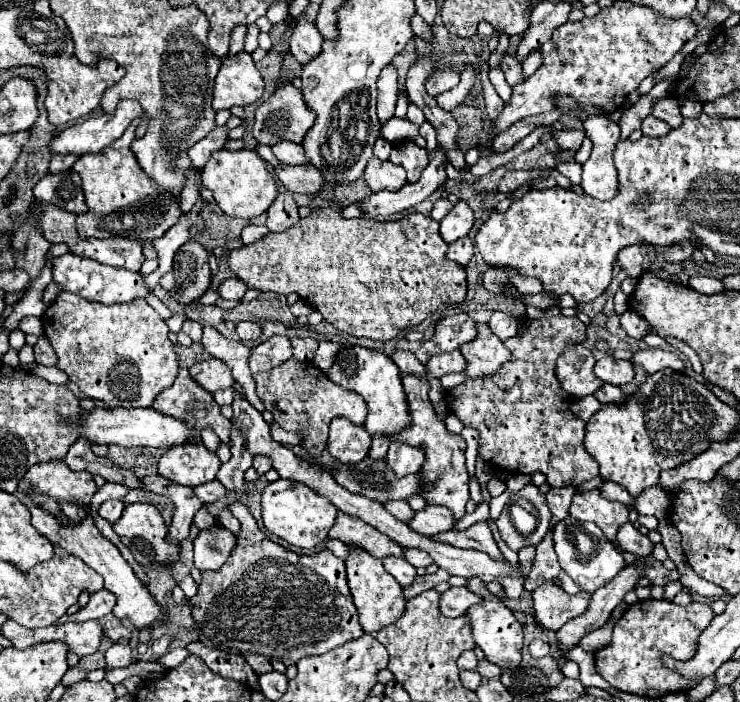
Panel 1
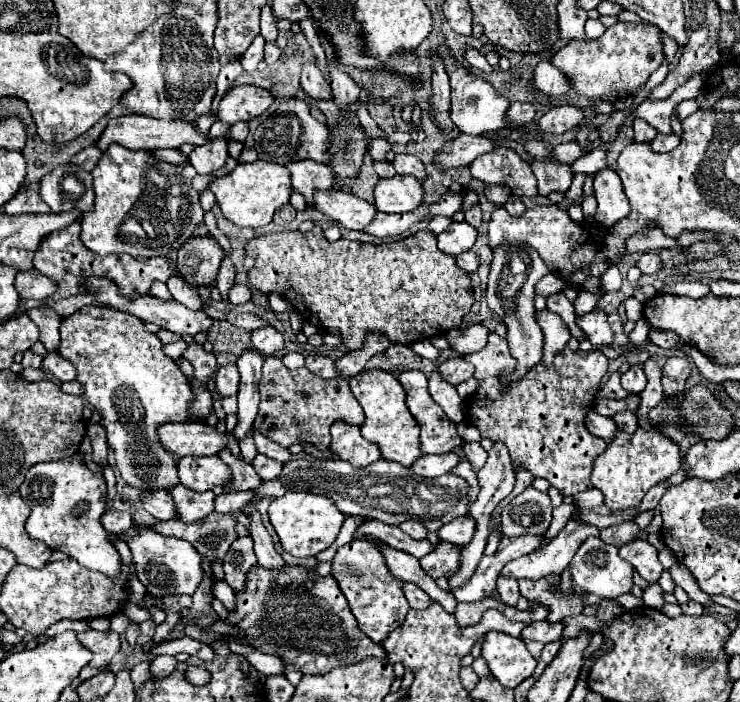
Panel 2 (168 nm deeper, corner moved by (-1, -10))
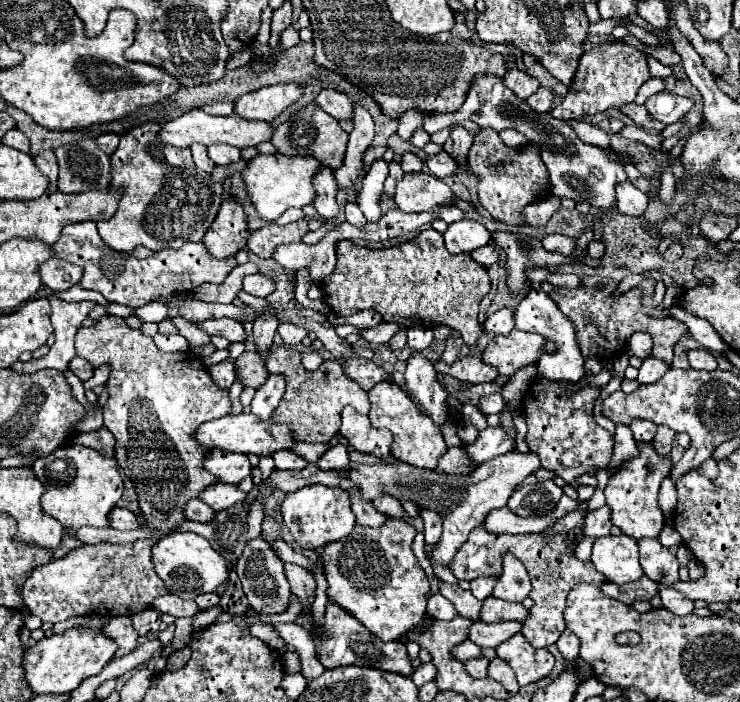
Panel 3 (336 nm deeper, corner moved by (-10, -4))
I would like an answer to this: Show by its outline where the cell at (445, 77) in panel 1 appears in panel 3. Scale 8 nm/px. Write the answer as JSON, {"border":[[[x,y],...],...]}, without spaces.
{"border":[[[406,111],[402,117],[400,117],[400,125],[398,125],[398,137],[402,141],[408,141],[416,129],[422,127],[422,119],[424,119],[424,113],[422,111]]]}

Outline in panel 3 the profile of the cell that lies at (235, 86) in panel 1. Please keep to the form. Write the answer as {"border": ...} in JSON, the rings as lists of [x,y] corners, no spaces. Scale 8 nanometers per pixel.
{"border":[[[280,83],[262,87],[248,95],[242,95],[236,101],[234,113],[244,119],[260,119],[260,121],[274,121],[286,107],[296,103],[304,95],[298,83]]]}

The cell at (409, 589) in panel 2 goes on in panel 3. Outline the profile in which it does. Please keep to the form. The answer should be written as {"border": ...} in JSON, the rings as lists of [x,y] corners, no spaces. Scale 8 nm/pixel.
{"border":[[[440,593],[428,595],[428,617],[442,619],[442,621],[450,621],[456,615],[458,615],[458,611],[454,609],[454,605],[446,597],[442,597]]]}

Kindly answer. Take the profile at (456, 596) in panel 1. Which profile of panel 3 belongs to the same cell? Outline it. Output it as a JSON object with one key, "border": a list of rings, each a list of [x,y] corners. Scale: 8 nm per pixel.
{"border":[[[488,597],[482,607],[480,619],[486,623],[498,623],[498,621],[524,621],[528,617],[528,609],[522,603],[508,603],[502,599]]]}

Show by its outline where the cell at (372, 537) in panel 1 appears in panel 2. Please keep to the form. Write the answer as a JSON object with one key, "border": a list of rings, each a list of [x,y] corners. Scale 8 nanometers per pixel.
{"border":[[[355,535],[353,539],[365,539],[365,541],[373,541],[373,543],[377,543],[379,549],[381,549],[381,553],[383,553],[383,557],[385,557],[385,563],[387,563],[389,571],[391,571],[395,577],[419,585],[431,599],[439,601],[439,603],[443,605],[445,611],[449,611],[449,613],[455,611],[455,603],[457,603],[457,601],[455,601],[453,593],[451,593],[451,591],[443,591],[443,589],[439,589],[437,583],[435,583],[435,581],[421,569],[419,559],[415,559],[413,555],[407,555],[407,553],[403,553],[403,551],[393,549],[391,545],[383,543],[383,541],[377,539],[377,537]]]}

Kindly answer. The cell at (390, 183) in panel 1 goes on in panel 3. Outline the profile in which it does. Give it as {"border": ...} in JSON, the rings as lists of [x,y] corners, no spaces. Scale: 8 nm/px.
{"border":[[[406,173],[404,179],[396,185],[396,205],[404,213],[422,213],[432,211],[438,205],[456,205],[462,211],[468,211],[470,205],[462,199],[458,199],[452,189],[436,177],[430,177],[430,173]]]}

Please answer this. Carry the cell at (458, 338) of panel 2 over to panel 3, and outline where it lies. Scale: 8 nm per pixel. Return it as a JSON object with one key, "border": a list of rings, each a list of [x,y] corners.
{"border":[[[504,307],[496,311],[484,323],[484,331],[494,335],[506,335],[512,329],[514,329],[514,307]]]}

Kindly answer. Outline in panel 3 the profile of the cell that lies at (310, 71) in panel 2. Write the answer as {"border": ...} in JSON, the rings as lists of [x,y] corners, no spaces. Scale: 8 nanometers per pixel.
{"border":[[[324,89],[318,97],[316,103],[334,119],[344,119],[344,121],[352,121],[354,117],[354,101],[334,89]]]}

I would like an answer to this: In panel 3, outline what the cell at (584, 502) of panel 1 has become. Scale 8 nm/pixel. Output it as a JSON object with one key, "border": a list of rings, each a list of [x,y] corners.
{"border":[[[658,585],[660,599],[662,599],[662,605],[676,613],[676,615],[692,615],[694,613],[694,603],[684,595],[680,593],[678,589],[670,587],[664,587],[664,585]]]}

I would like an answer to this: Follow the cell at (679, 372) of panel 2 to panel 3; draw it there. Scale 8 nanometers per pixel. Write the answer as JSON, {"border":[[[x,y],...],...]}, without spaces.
{"border":[[[694,349],[688,351],[688,361],[692,369],[704,369],[704,371],[714,371],[718,369],[718,361],[714,357],[714,353],[704,351],[704,349]]]}

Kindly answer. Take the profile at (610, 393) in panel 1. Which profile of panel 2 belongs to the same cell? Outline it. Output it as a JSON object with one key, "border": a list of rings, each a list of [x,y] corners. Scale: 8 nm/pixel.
{"border":[[[621,411],[621,413],[615,413],[615,417],[611,417],[619,429],[631,433],[637,429],[637,413],[635,411]]]}

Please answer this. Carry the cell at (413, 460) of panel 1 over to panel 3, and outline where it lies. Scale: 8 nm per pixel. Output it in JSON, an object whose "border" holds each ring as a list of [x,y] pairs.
{"border":[[[486,427],[484,431],[480,431],[480,437],[476,439],[474,445],[468,445],[468,455],[480,463],[504,455],[508,451],[512,451],[512,447],[516,445],[516,429],[506,431],[504,427]]]}

